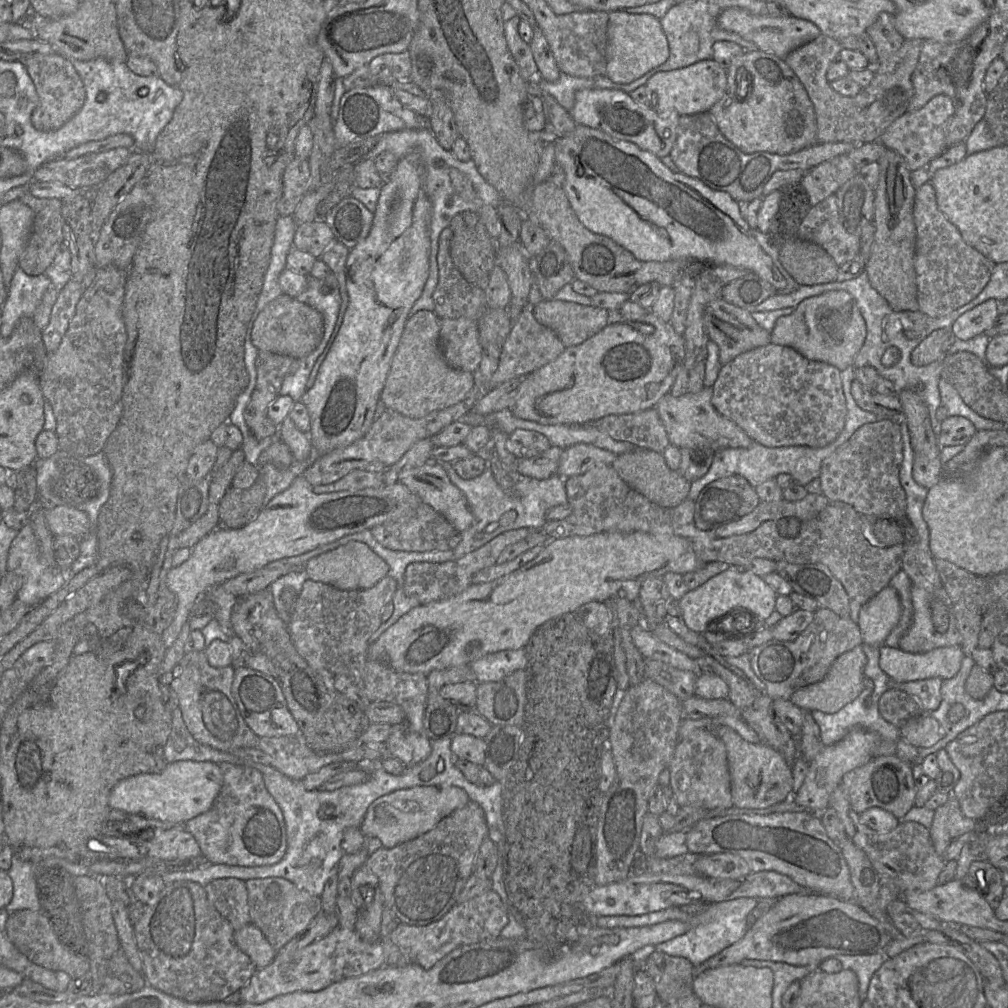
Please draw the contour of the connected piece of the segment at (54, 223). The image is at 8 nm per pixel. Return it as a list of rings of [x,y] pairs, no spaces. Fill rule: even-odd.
[[[30,193],[19,201],[34,212],[29,240],[18,259],[18,267],[27,275],[44,274],[53,265],[55,255],[63,243],[62,201],[55,198],[37,198]]]

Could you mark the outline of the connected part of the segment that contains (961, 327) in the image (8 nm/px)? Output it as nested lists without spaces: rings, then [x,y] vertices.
[[[989,299],[963,313],[952,325],[952,335],[969,340],[984,334],[999,316],[999,304],[995,299]]]

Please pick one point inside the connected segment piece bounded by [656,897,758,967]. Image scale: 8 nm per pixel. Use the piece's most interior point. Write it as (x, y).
(721, 924)

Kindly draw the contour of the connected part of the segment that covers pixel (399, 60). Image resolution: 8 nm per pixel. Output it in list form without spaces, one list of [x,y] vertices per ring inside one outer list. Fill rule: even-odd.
[[[409,51],[379,55],[368,64],[368,67],[378,84],[409,80],[411,72]]]

